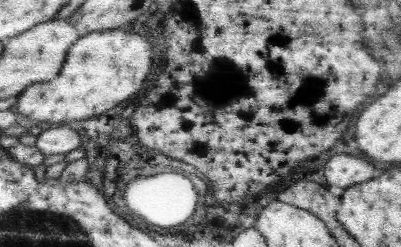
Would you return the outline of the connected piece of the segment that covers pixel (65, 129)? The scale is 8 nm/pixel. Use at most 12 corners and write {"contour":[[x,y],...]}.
{"contour":[[67,124],[38,135],[36,145],[46,157],[82,147],[82,135]]}

